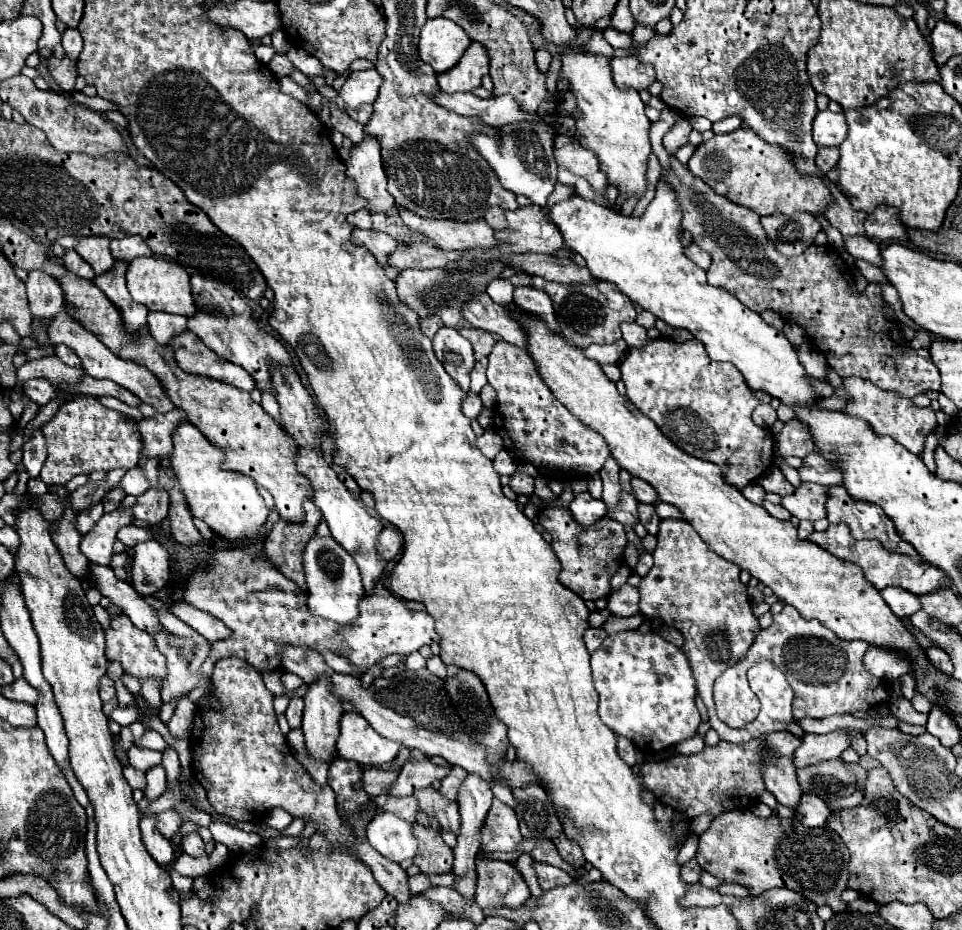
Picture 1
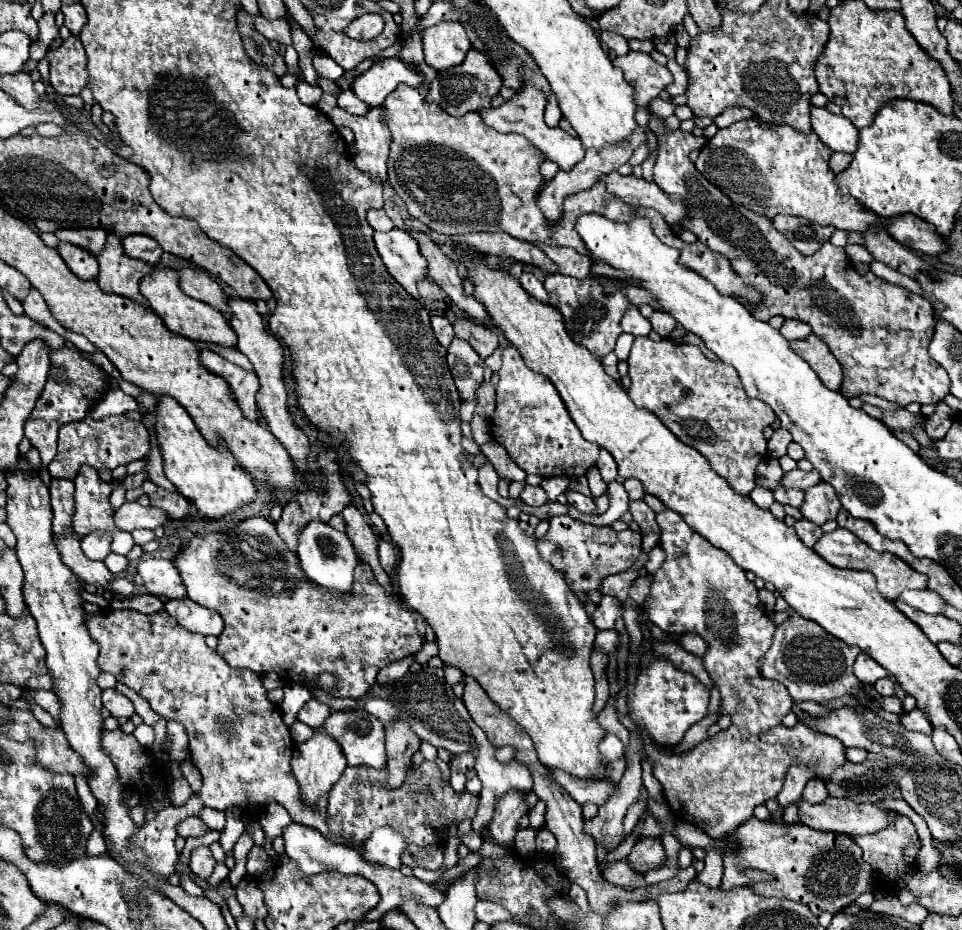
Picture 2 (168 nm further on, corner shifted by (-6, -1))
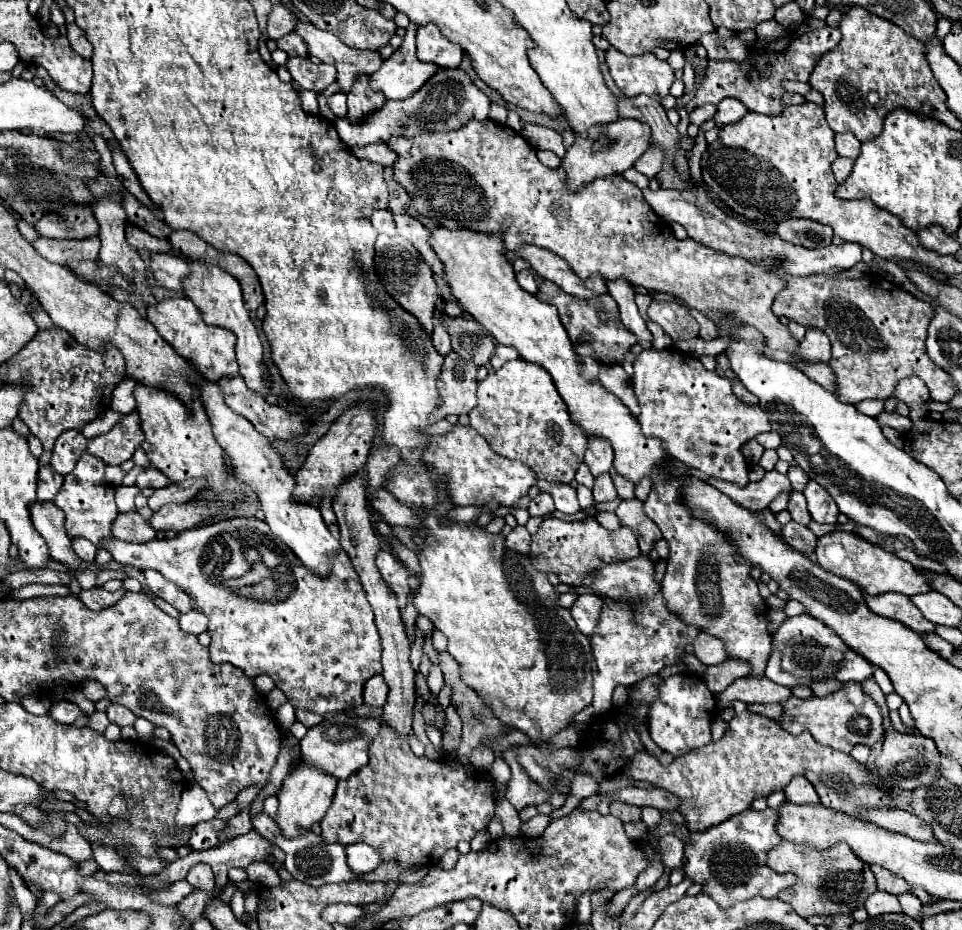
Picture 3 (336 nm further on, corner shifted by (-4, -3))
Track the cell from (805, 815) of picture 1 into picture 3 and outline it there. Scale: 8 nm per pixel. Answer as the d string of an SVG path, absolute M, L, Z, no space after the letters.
M794 776L790 784L784 788L786 800L794 804L818 804L818 794L814 786L804 776Z

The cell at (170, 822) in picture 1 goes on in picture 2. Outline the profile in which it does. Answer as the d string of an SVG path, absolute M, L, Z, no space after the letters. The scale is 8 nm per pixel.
M192 816L192 818L182 820L182 822L176 826L176 832L178 832L178 836L182 836L182 838L204 836L204 834L208 832L208 826L206 826L198 816Z

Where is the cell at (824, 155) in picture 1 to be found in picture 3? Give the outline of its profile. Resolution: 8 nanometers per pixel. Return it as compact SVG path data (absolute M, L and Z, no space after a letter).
M836 158L834 160L832 172L834 172L838 184L842 184L848 178L848 174L852 172L852 164L854 164L854 160L850 160L850 158Z

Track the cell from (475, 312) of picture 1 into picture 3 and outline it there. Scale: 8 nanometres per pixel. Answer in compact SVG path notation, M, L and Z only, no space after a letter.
M396 214L394 220L396 220L396 230L398 230L398 234L414 244L414 248L422 254L422 258L424 258L426 264L432 268L432 272L442 274L442 262L438 260L438 256L436 256L434 250L430 248L430 244L428 244L430 232L422 226L422 222L416 220L416 218L412 218L412 216L408 216L408 214Z

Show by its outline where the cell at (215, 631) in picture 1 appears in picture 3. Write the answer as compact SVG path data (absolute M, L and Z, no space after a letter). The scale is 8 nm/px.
M190 610L186 614L180 614L180 626L184 632L188 634L200 634L200 632L206 632L208 628L208 618L202 614L202 612L196 612L196 610Z

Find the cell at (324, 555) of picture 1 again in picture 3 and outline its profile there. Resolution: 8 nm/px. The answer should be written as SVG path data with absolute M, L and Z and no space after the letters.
M204 382L200 390L202 390L206 416L212 424L212 434L222 446L222 450L228 454L234 478L248 484L256 492L260 508L266 516L266 524L304 562L304 566L308 566L318 576L328 576L332 568L332 558L328 556L340 548L340 542L328 532L318 508L304 502L298 502L298 504L294 502L292 498L294 486L296 486L294 474L286 468L286 464L282 462L282 456L276 450L272 450L270 440L262 436L260 432L256 432L256 428L244 416L236 414L224 404L222 388Z

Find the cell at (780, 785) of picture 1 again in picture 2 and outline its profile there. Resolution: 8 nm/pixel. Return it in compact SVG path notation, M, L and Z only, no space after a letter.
M804 798L796 802L802 824L814 830L838 832L838 834L872 834L892 822L888 810L874 804L856 804L846 798L830 798L828 806L812 806Z

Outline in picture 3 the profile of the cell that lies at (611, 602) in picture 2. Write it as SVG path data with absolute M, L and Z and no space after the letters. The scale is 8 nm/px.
M594 594L578 596L576 602L570 606L570 614L576 620L578 630L582 634L590 636L590 632L594 632L600 608L602 608L602 600L598 600L598 596L594 596Z

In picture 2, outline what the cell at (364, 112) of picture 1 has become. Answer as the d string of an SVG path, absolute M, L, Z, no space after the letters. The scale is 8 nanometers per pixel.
M352 90L340 92L340 96L338 96L338 106L344 108L346 112L354 114L354 116L364 116L364 114L370 110L370 106L368 106L366 102L358 100L358 98L352 94Z

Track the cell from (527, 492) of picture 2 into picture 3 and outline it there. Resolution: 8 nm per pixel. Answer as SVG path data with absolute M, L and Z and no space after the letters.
M540 492L534 500L530 500L528 512L530 516L548 516L554 512L554 500L550 500L550 494Z

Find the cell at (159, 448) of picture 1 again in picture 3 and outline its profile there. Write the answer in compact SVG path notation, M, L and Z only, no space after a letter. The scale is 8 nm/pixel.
M109 409L92 422L86 424L81 432L87 438L96 437L110 431L122 418L121 414Z

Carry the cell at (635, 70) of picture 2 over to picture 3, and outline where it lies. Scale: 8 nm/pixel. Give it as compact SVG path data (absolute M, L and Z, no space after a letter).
M608 48L606 64L616 86L626 96L638 96L642 86L642 94L660 102L672 86L670 80L674 82L674 70L670 64L666 60L658 60L654 54L626 56L616 48Z

